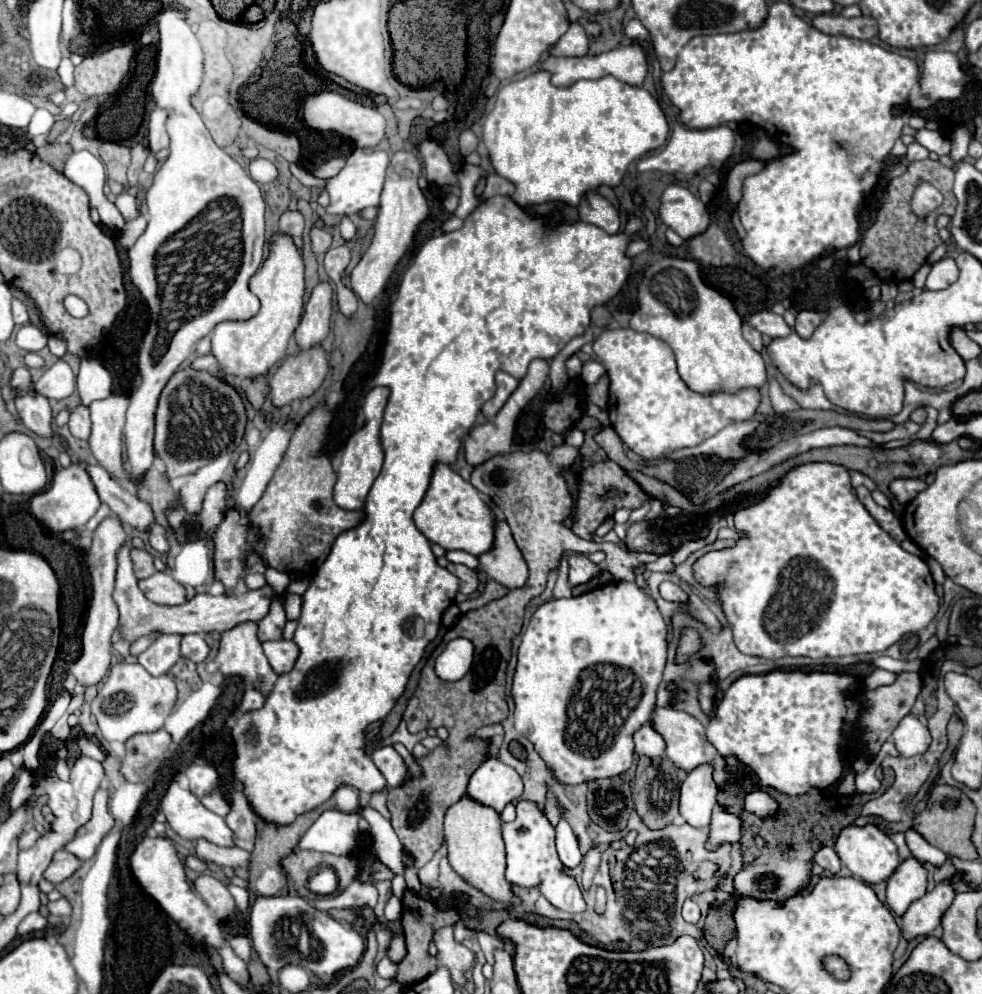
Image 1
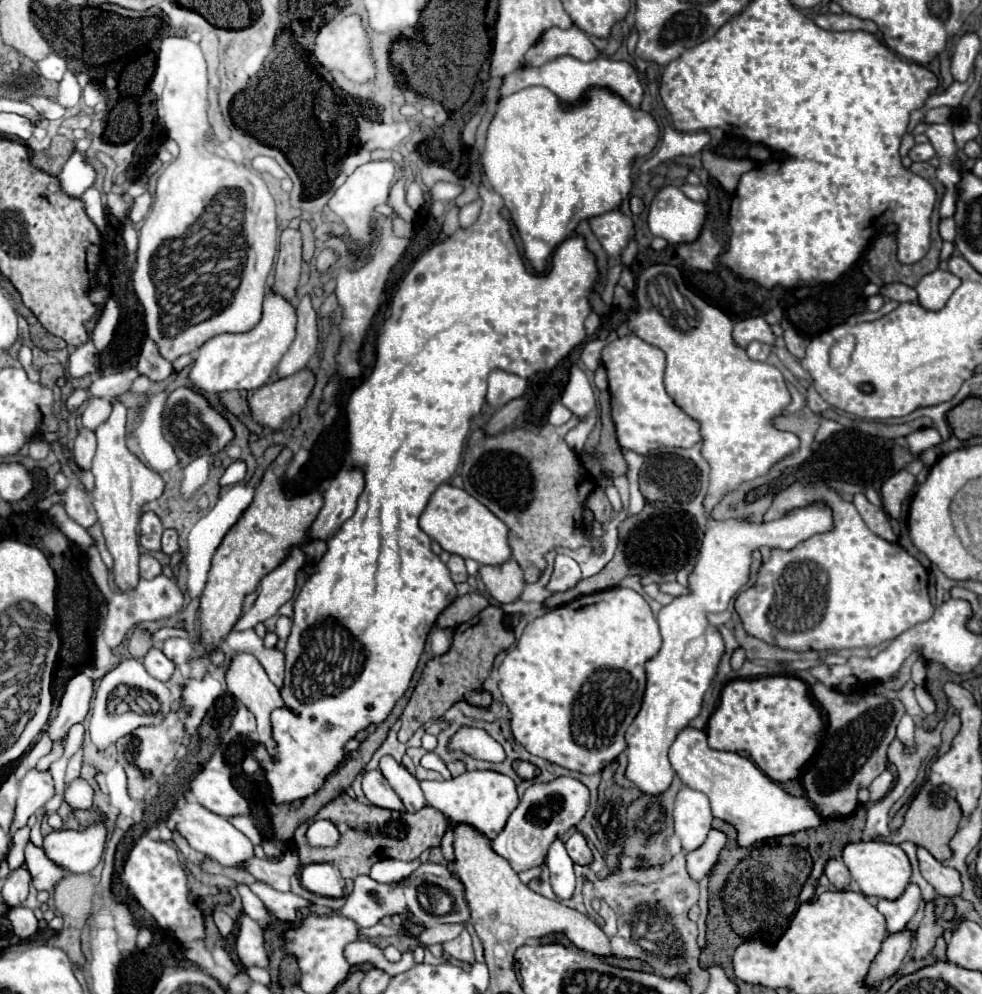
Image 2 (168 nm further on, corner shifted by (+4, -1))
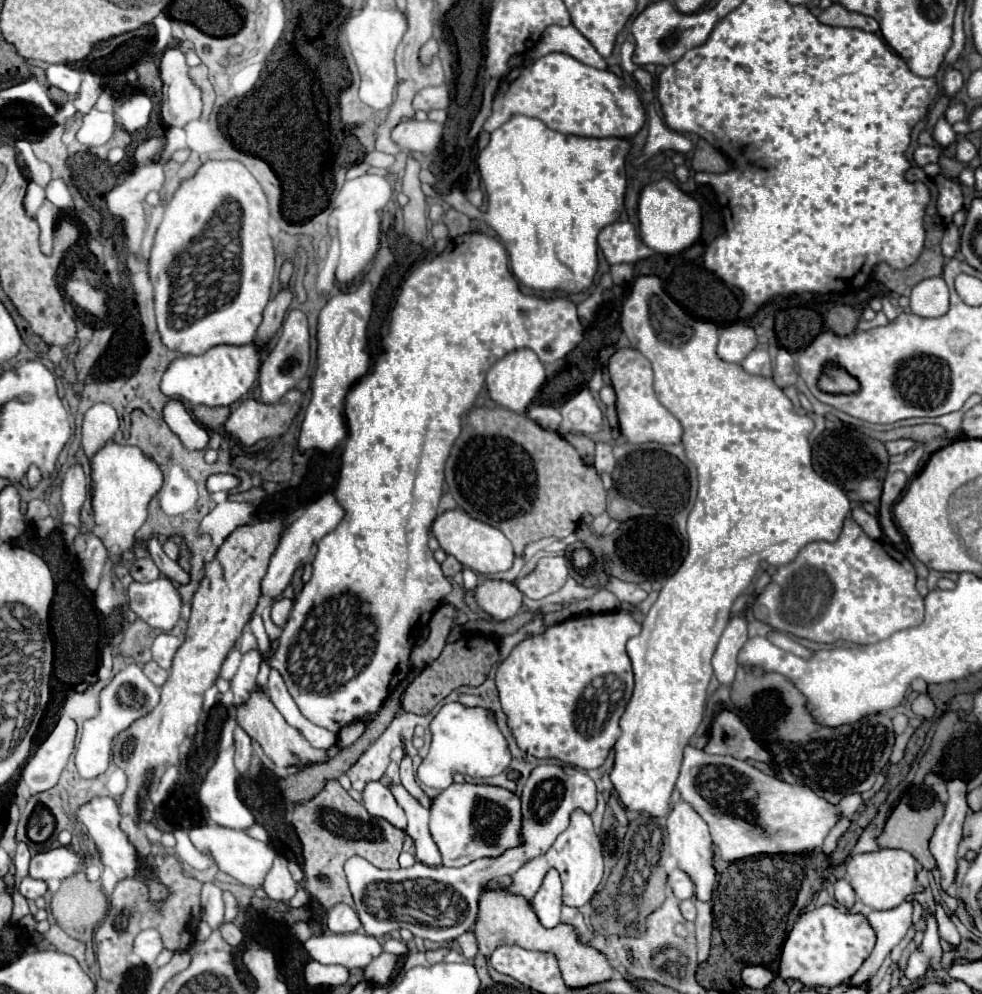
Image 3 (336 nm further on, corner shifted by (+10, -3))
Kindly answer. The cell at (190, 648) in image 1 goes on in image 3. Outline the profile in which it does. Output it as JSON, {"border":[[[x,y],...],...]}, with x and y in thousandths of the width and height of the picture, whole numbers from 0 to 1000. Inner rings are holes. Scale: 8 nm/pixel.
{"border":[[[163,637],[155,649],[155,663],[167,671],[167,673],[173,673],[175,669],[175,663],[177,663],[177,657],[181,655],[181,651],[185,649],[185,645],[175,639],[175,637]]]}

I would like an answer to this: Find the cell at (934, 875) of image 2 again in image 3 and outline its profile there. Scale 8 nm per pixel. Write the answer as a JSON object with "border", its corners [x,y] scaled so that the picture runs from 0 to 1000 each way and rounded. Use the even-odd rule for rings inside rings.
{"border":[[[953,908],[953,919],[951,919],[953,927],[955,927],[955,937],[957,937],[957,943],[967,949],[967,951],[976,951],[978,949],[978,939],[974,935],[974,931],[969,929],[969,925],[963,921],[961,912],[957,908]]]}

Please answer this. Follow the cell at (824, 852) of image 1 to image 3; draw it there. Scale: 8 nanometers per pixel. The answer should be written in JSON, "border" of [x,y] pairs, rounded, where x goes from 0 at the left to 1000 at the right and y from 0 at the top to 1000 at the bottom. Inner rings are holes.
{"border":[[[851,884],[849,886],[849,902],[853,908],[868,912],[870,908],[870,894],[866,892],[866,888],[862,884]]]}

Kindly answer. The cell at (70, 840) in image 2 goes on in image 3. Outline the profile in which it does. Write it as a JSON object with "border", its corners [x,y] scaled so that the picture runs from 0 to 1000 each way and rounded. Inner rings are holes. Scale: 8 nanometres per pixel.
{"border":[[[57,852],[43,858],[37,858],[31,866],[31,882],[51,886],[67,884],[84,874],[86,862],[71,852]]]}

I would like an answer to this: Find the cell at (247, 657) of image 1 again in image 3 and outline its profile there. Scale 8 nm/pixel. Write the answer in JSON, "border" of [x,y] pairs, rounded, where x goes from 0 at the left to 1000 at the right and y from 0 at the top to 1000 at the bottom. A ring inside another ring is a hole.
{"border":[[[261,689],[257,693],[253,705],[248,705],[246,709],[242,709],[238,715],[240,715],[242,729],[269,754],[269,760],[273,764],[277,764],[277,768],[281,772],[289,774],[289,772],[299,770],[299,768],[328,768],[328,766],[334,766],[332,756],[316,752],[316,747],[312,747],[312,743],[308,743],[308,737],[299,735],[299,731],[291,727],[291,723],[279,711],[279,707],[275,705],[273,697],[267,691]]]}

